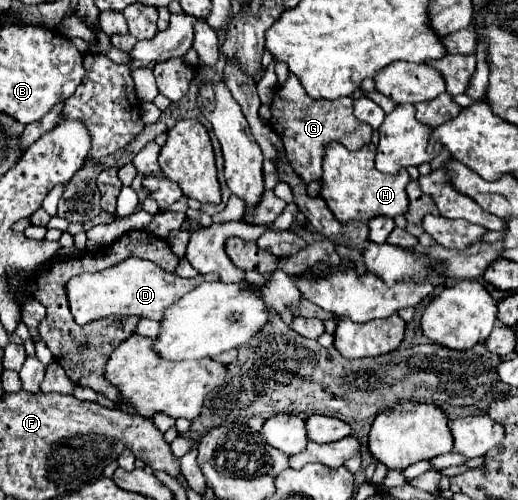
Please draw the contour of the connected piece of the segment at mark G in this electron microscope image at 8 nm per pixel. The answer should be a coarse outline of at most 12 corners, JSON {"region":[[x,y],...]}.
{"region":[[294,74],[278,86],[270,126],[306,184],[328,144],[370,144],[352,98],[314,100]]}

